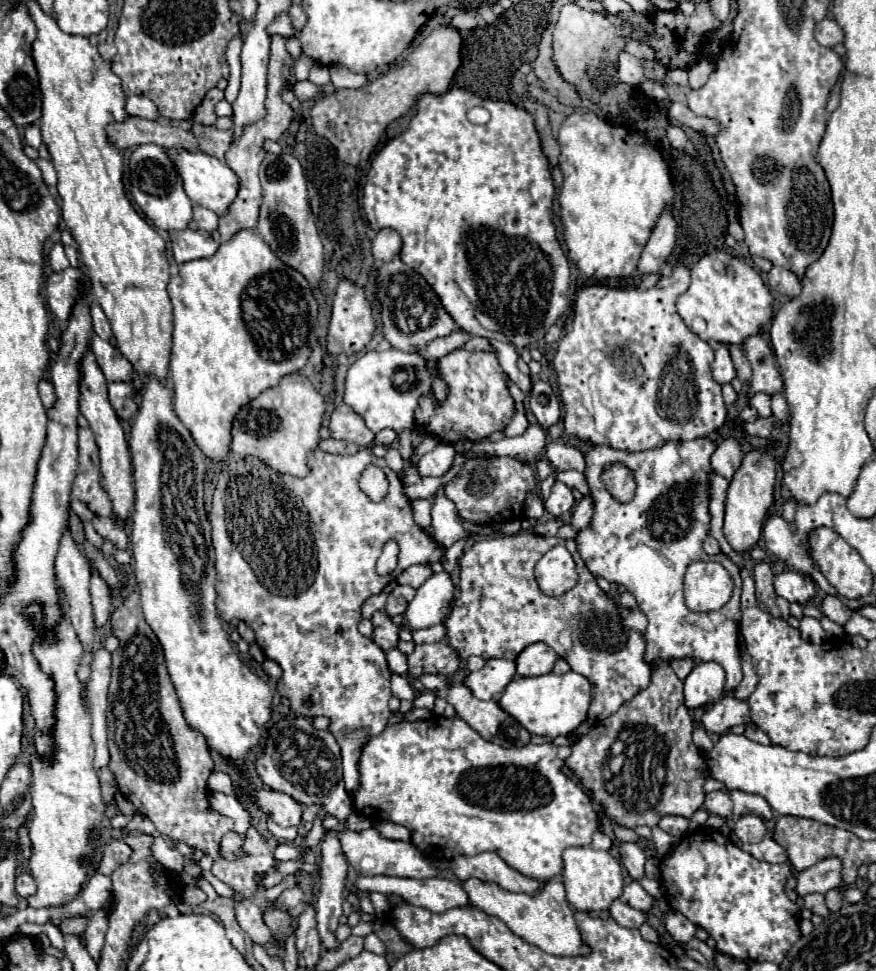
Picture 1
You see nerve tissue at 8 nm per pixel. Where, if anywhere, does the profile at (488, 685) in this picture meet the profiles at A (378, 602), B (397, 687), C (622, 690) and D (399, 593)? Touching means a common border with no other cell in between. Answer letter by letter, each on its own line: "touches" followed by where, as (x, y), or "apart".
A: apart
B: apart
C: touches (501, 658)
D: apart

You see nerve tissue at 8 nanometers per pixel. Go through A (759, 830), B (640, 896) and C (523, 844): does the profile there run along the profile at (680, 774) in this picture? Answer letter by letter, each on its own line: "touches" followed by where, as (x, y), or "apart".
A: apart
B: apart
C: touches (585, 789)

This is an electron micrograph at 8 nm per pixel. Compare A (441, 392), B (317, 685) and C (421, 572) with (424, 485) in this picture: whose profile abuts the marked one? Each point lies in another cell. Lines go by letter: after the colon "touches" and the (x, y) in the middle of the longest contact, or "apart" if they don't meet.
A: apart
B: touches (405, 494)
C: apart

